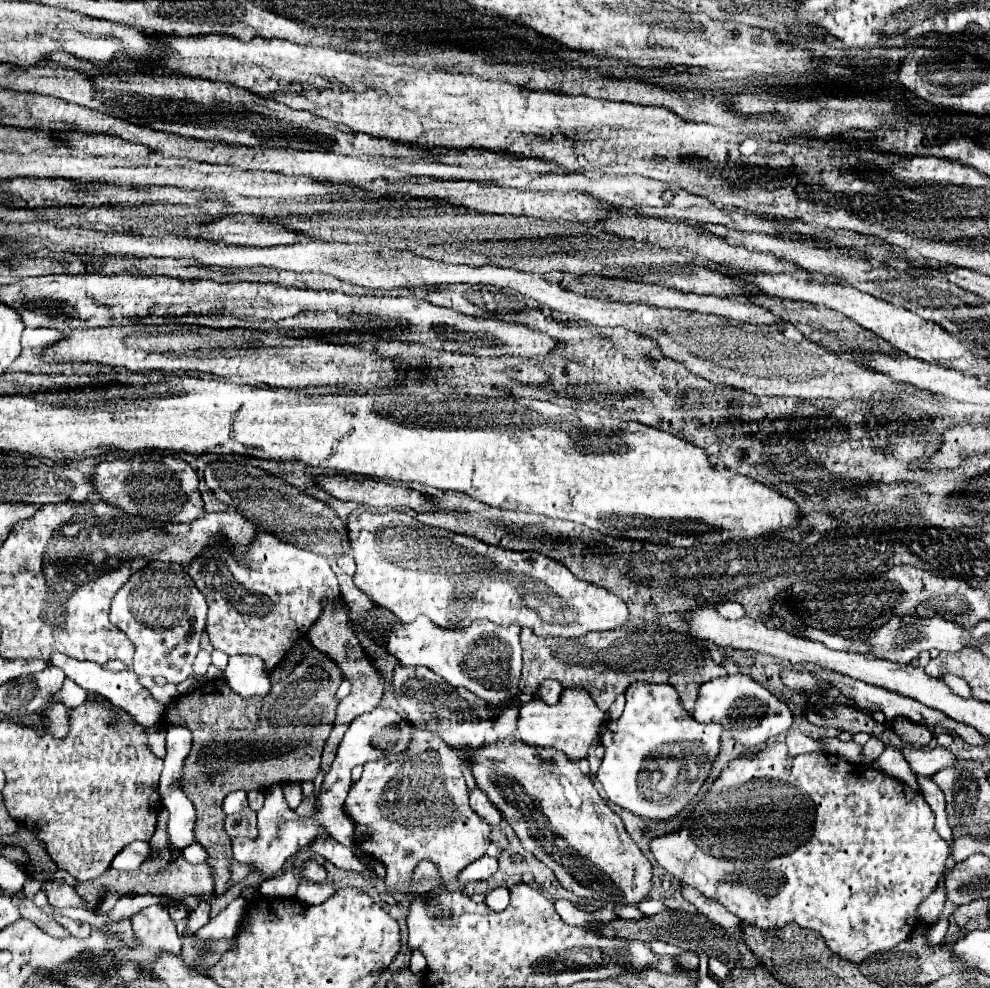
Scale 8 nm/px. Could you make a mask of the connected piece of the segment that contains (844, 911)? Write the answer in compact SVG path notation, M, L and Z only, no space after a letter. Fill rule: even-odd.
M775 742L775 744L769 744L759 756L755 756L751 760L747 760L747 758L731 760L721 770L721 774L713 782L713 786L705 794L701 794L691 816L687 816L687 820L679 826L679 830L665 834L665 836L655 836L649 842L651 854L655 856L657 864L661 868L665 868L675 880L689 884L695 890L699 890L701 894L705 894L707 898L721 902L729 912L739 916L743 922L749 922L761 930L785 926L787 922L795 922L801 928L809 928L809 930L819 932L823 936L823 940L827 942L827 946L831 948L831 952L839 954L841 958L845 958L853 964L859 964L865 956L869 956L873 952L889 950L913 934L913 930L917 928L915 910L935 890L935 886L945 870L945 862L949 856L949 844L943 838L939 838L939 834L935 832L935 828L933 828L935 814L931 812L925 798L919 796L917 790L903 784L901 780L891 778L877 768L853 764L853 762L847 762L847 760L833 756L833 754L815 754L815 752L801 754L801 756L793 758L789 768L787 768L787 758L789 758L787 746L783 742Z

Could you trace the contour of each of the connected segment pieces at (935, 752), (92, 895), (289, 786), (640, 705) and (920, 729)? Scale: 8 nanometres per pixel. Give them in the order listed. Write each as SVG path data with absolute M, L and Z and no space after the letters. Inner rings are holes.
M899 748L915 774L933 776L943 768L957 764L957 756L947 748Z
M167 810L159 812L157 830L151 838L151 846L161 852L157 860L147 860L147 862L141 864L141 868L137 868L133 872L119 872L115 868L109 868L103 876L99 876L91 882L79 884L77 892L79 892L79 896L85 898L91 912L95 912L101 906L101 902L107 898L99 890L103 884L107 884L111 888L111 892L121 892L121 894L169 894L169 896L175 896L175 898L183 898L187 894L199 896L199 894L205 894L205 892L213 892L213 872L207 864L189 864L189 862L185 862L185 858L181 856L179 850L165 848L165 844L169 840L167 838L167 816L169 816Z
M287 783L283 787L283 793L288 806L292 810L296 810L303 798L301 786L298 783Z
M631 684L625 692L627 706L625 712L619 720L607 722L601 730L601 742L605 746L605 756L603 764L597 772L597 778L601 780L605 794L611 802L619 804L621 808L631 810L633 814L641 816L643 820L669 820L681 812L699 792L703 782L709 776L711 762L719 754L719 736L723 728L719 724L701 724L697 722L679 702L679 694L675 692L673 686L667 684ZM665 742L701 742L701 748L689 756L689 758L661 758L661 744Z
M905 720L903 724L895 726L895 734L907 742L907 744L915 744L915 746L927 746L933 738L933 734L929 732L927 726L921 724L911 724L909 720Z

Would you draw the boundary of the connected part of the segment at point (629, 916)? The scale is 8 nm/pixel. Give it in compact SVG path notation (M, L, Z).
M627 906L627 908L613 908L613 912L617 914L617 918L623 918L623 920L639 920L639 918L643 918L643 914L637 910L637 906Z

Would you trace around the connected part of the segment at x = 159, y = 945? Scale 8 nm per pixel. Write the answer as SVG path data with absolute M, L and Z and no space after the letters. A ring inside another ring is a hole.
M149 906L139 914L131 916L133 932L139 940L151 942L151 948L157 950L171 950L175 954L181 952L183 944L175 930L175 924L169 918L167 908L163 906Z

